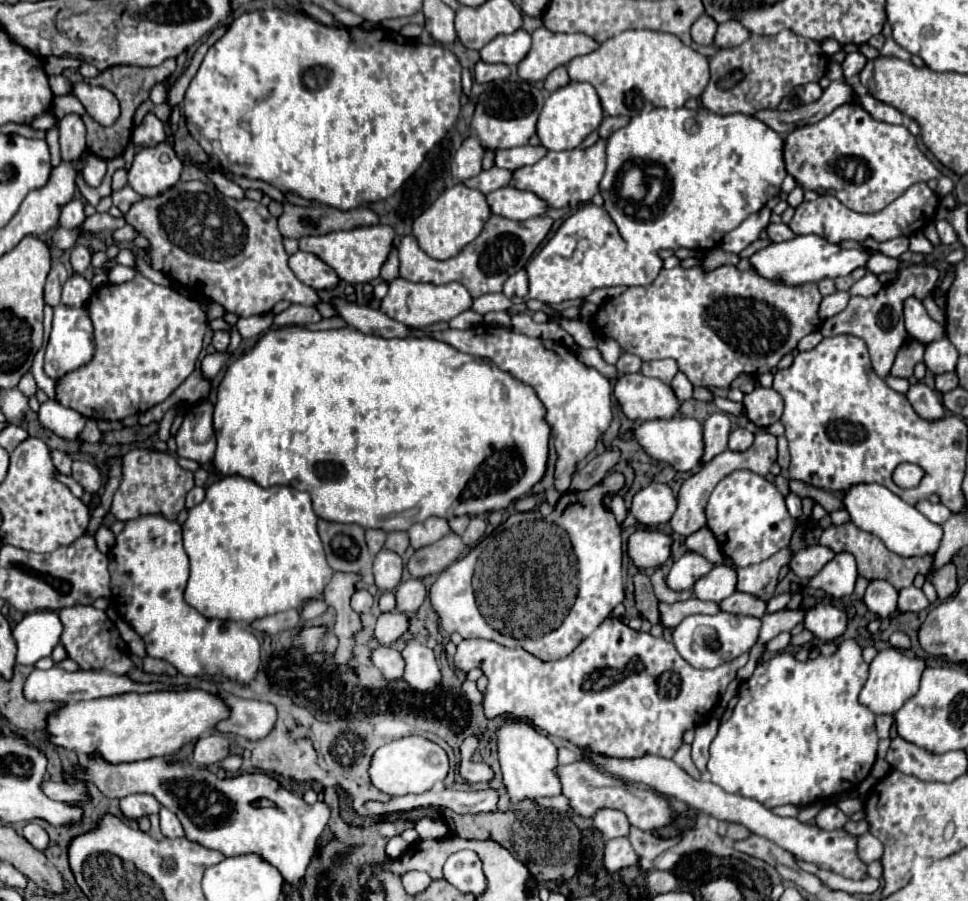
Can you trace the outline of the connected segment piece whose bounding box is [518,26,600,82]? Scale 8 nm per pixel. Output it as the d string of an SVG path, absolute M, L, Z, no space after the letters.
M542 26L532 32L532 50L518 64L518 74L526 82L540 82L554 68L568 64L576 56L590 54L598 46L586 34L554 34Z

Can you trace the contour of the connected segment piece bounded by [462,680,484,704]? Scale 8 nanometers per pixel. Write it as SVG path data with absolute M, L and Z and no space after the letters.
M464 680L464 684L462 684L462 690L464 690L464 694L466 694L466 698L470 700L470 702L482 702L482 692L478 692L478 688L476 688L476 682L470 682L470 680Z

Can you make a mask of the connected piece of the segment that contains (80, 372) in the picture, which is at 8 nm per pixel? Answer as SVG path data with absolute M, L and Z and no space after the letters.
M136 272L136 276L126 284L114 284L114 292L112 284L96 288L86 308L94 326L96 352L90 364L84 364L56 380L56 400L62 406L92 420L122 420L164 402L192 374L208 326L206 312L196 300L190 300L168 286L158 286Z

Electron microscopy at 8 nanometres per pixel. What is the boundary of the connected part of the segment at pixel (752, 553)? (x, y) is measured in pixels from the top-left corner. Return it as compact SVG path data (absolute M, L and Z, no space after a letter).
M746 470L732 472L714 488L706 506L706 518L722 554L740 568L770 558L788 546L794 534L794 520L788 514L784 496L764 476Z

